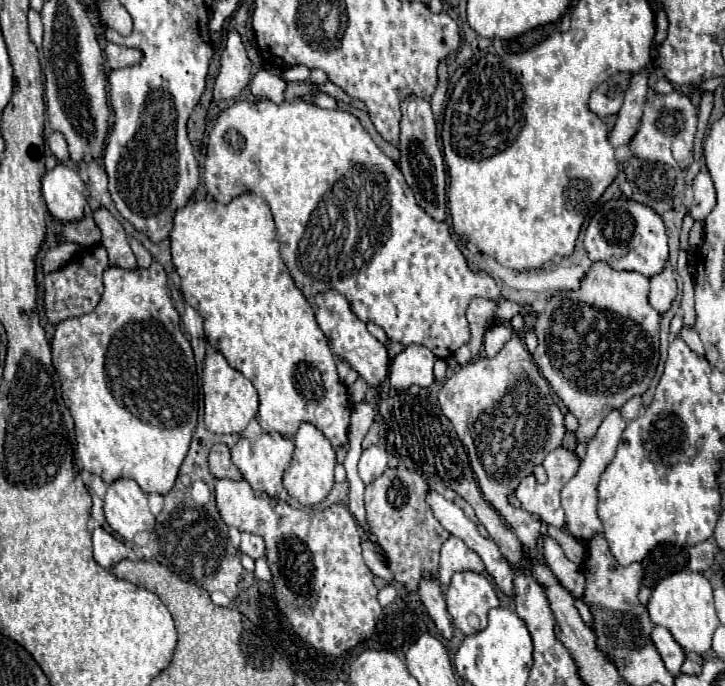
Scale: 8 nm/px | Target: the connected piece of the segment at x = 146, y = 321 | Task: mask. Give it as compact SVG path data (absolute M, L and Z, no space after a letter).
M153 260L153 264L149 268L145 268L145 270L143 268L123 270L123 268L111 266L111 268L107 268L103 272L103 284L105 284L105 292L101 296L99 306L91 314L71 318L71 320L65 320L65 322L57 324L57 330L55 330L55 336L53 336L53 342L51 342L53 366L55 366L55 370L59 374L59 380L61 380L61 394L63 394L65 404L69 406L69 412L71 412L73 420L75 420L75 436L77 436L75 460L77 460L79 468L85 468L87 472L101 476L107 484L117 480L117 478L131 478L131 480L135 480L139 484L139 488L145 494L153 494L153 492L155 494L167 494L175 484L179 466L181 466L181 462L183 462L183 458L185 458L185 454L189 450L191 434L195 430L198 419L200 382L195 362L193 362L193 350L191 350L189 340L179 330L179 314L173 308L171 298L167 294L167 276L165 276L159 262Z

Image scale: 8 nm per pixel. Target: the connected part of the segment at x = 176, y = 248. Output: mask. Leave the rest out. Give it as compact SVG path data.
M245 192L229 204L215 200L199 200L177 210L171 228L171 256L177 274L181 276L181 292L189 306L203 316L207 342L225 356L231 368L239 370L255 386L259 398L257 422L265 432L293 436L301 422L317 426L333 448L347 446L351 402L347 388L339 382L335 356L325 334L315 322L313 308L295 286L287 266L279 254L277 232L267 204Z

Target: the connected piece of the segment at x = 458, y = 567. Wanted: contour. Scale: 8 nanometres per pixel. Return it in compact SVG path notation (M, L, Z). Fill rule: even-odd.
M449 536L449 540L441 546L441 584L443 588L449 586L449 580L455 572L463 572L463 570L481 574L483 562L473 550L465 546L463 540Z

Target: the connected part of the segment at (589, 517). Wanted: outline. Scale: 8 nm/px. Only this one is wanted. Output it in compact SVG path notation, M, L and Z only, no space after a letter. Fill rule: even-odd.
M613 410L609 412L609 416L601 422L597 434L589 440L587 444L587 454L579 466L579 472L563 486L561 490L561 504L563 504L563 510L565 510L565 526L569 530L569 534L577 540L583 540L583 542L591 542L595 536L599 536L603 532L603 526L601 526L601 520L597 518L597 496L595 496L595 488L597 488L597 482L599 482L599 476L601 472L607 468L607 464L613 460L615 456L615 450L617 450L617 444L621 440L621 434L625 430L625 420L619 416L619 410Z

